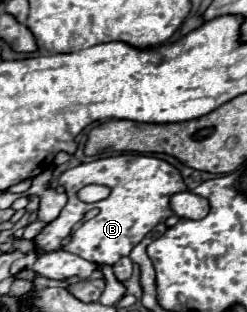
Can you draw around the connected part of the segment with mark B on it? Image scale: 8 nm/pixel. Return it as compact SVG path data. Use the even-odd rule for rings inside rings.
M123 153L123 155L113 155L113 157L105 157L105 159L95 159L95 161L89 161L89 163L81 163L77 167L71 167L67 171L61 173L59 177L59 185L65 187L65 193L69 197L67 205L63 207L63 211L59 213L59 217L51 223L47 223L43 227L43 231L33 239L33 249L39 251L39 249L45 249L45 251L59 251L59 249L69 249L71 253L87 259L87 261L93 261L97 265L115 265L121 257L129 255L129 251L161 221L165 221L167 217L173 215L171 207L169 207L169 197L177 191L185 191L185 183L183 183L183 177L181 173L169 165L167 161L163 159L157 159L153 155L139 155L139 153ZM89 183L97 183L97 185L105 185L111 189L111 195L103 201L97 201L97 203L83 203L79 197L77 197L77 191ZM67 235L73 235L71 237L71 243L69 245L63 245L61 241L67 237Z

